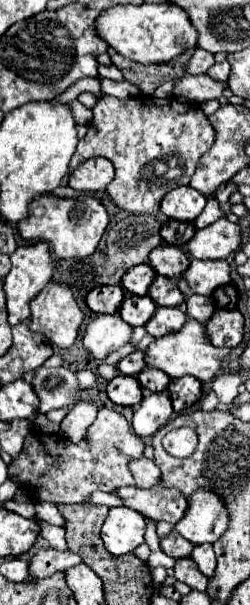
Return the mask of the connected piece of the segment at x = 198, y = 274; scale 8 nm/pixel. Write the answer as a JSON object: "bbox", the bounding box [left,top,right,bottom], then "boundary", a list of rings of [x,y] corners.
{"bbox":[182,258,230,296],"boundary":[[[190,258],[188,270],[182,274],[192,292],[210,296],[218,286],[230,282],[230,266],[226,260],[196,260]]]}

